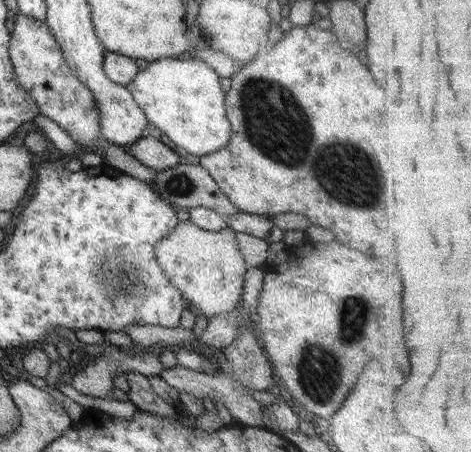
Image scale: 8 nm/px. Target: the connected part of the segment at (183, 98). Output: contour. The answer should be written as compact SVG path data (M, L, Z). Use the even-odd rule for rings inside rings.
M160 58L149 62L148 67L126 86L150 126L167 135L180 150L192 155L217 155L231 139L231 123L227 118L225 99L219 75L208 63L179 58Z

